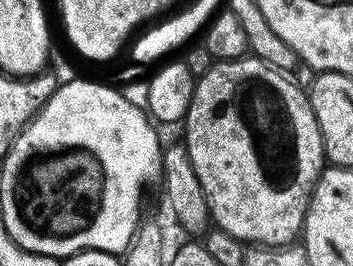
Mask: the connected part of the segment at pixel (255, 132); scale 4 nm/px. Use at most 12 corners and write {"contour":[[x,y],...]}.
{"contour":[[254,55],[212,64],[182,126],[209,217],[303,232],[325,168],[308,94]]}

